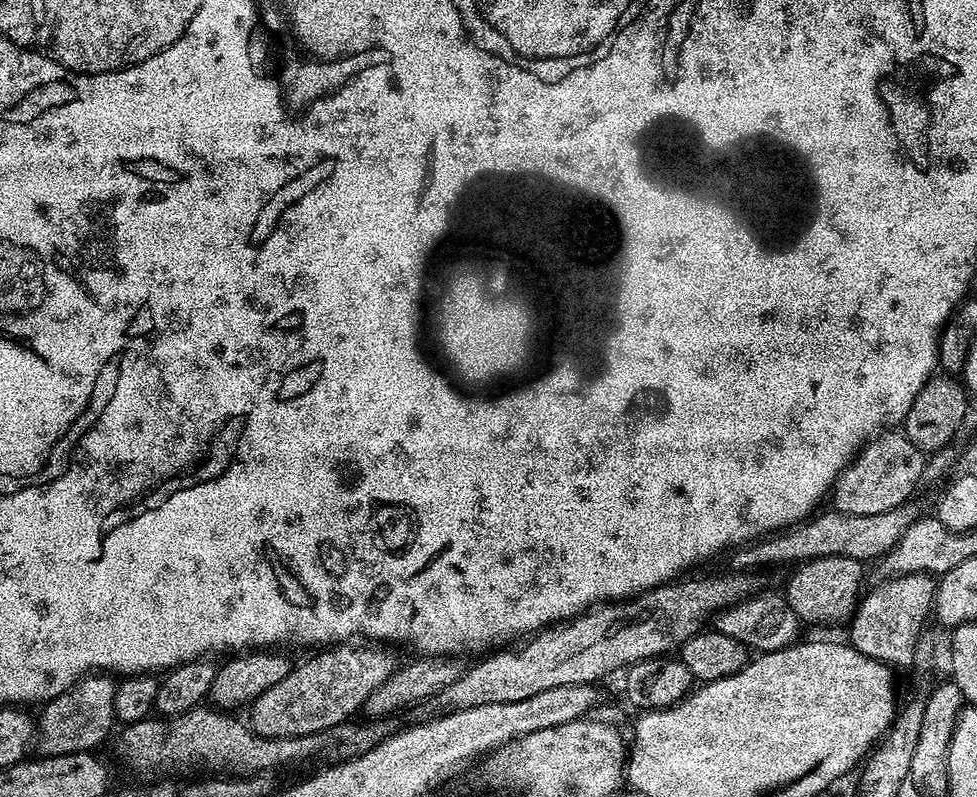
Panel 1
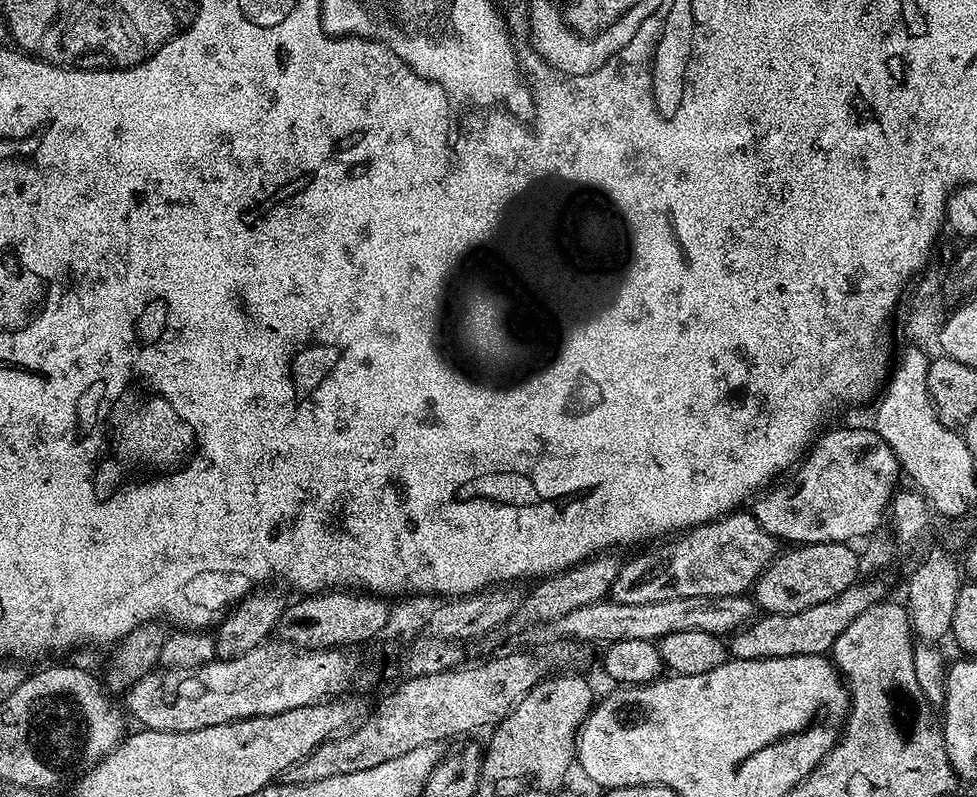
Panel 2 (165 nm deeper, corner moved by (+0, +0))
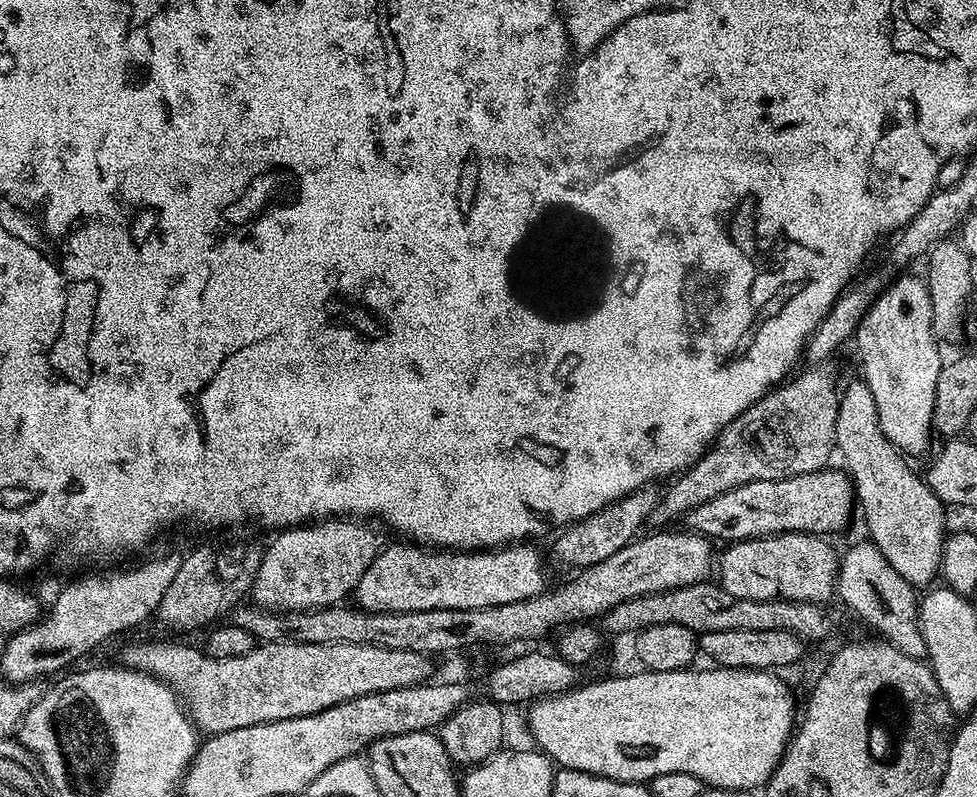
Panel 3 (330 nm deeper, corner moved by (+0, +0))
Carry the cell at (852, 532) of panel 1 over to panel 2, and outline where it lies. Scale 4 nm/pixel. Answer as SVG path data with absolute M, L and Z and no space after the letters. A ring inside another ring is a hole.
M748 510L729 512L719 520L697 524L652 547L637 551L640 553L633 560L621 563L610 593L616 603L642 606L646 602L671 602L673 598L742 596L778 555L776 537L766 534Z

